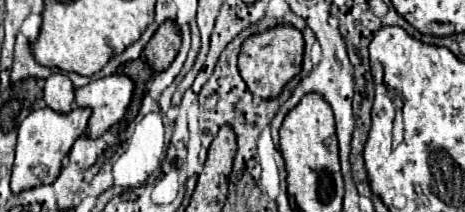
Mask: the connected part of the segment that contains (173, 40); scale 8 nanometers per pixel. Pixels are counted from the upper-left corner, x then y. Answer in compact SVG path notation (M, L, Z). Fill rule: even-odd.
M163 22L157 32L153 34L153 38L149 40L149 44L145 46L145 58L149 62L149 66L153 68L153 72L165 72L171 62L175 60L177 52L181 46L181 36L175 28L173 22Z

